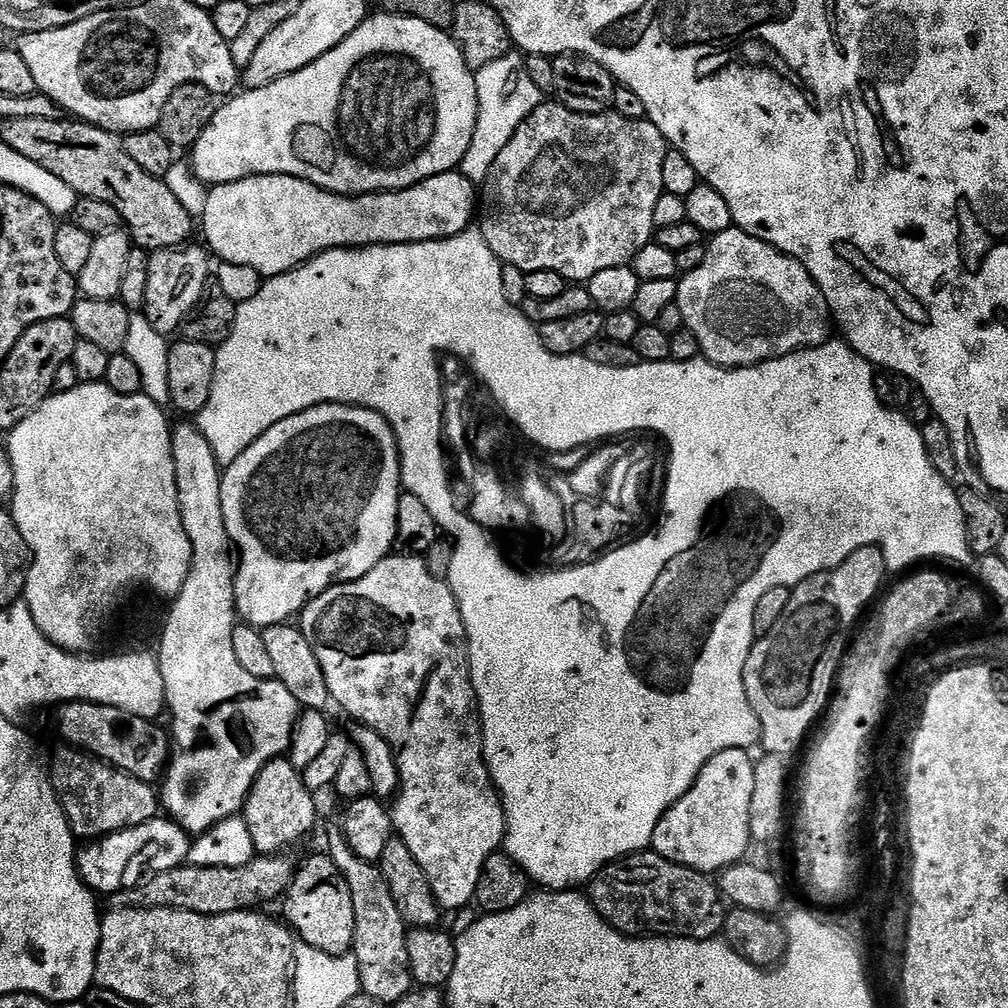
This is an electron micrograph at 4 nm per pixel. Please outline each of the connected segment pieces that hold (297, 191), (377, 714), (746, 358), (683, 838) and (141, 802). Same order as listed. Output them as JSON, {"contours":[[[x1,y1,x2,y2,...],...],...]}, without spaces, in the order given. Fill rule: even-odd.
{"contours":[[[460,171,443,172,434,178,426,178,409,188,403,188,397,192,371,192,365,196,343,196,322,190,302,178,293,176,251,176,238,182,229,184,217,184,209,191,206,202,206,214,202,218,204,224,204,236,208,239,207,247,213,257,219,258,223,262,234,262,238,266,250,266,258,270,265,278,280,276,283,272,289,272,312,260,315,256,321,256,323,252,329,252,335,248,371,248,373,244,421,244,427,240,445,240,451,236,457,236,460,232,465,232,473,223,478,212,478,188,471,184]],[[390,554,370,574,360,580,351,580,345,584,336,584,327,588,318,598,314,598,304,607,298,617,298,627,306,634,306,642,314,646,314,654,318,657,318,666,322,666,322,674,326,674,326,686,330,690,334,704,337,704,353,721,370,726,390,742,398,762,400,775,400,790,390,804,392,827,395,835,414,854,418,866,426,873,430,881,430,890,434,890,434,898,440,903,441,909,464,908,476,899,478,877,482,875,482,866,486,866,486,858,490,854,501,851,504,843,504,833,507,832,504,807,500,794,492,783,492,775,484,761,484,734,480,731,480,717,476,706,476,693,472,691,472,675,468,669,468,635,462,622,462,614,458,610,458,602,454,598,452,587,447,580,434,578,424,565,423,559,416,554]],[[735,226,720,232,717,236,711,237,707,241,704,257,702,258,702,266,698,266,698,270,690,270,679,277,676,285,675,303,682,310,685,328,691,330,694,338,698,338,698,346,703,359,710,361,711,364,718,365,720,368,749,368,767,360,777,360,786,354,801,352,803,348,816,348,820,344,827,344,834,332,832,311,828,309,828,303,822,294,822,290,816,285,814,278,806,270,806,266,802,266,802,262,798,262,794,257,787,256,784,252,779,252,774,246,770,246,750,234,746,234]],[[747,748,722,750,722,754,714,754,714,758,702,766,694,786,690,786,690,790,686,790,678,802,671,804,658,822,650,845,651,851,675,864,709,874,719,874,724,869,741,863,747,857,744,855,748,852,748,844,753,843,750,834,750,798,754,798,756,760,752,755]],[[60,746,50,756,50,775,56,797,64,808,72,835,84,842,95,842,112,832,136,828,147,820,157,819,160,804,153,785,105,764,71,746]]]}

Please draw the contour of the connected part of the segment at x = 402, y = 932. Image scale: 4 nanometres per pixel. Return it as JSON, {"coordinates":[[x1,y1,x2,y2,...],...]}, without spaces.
{"coordinates":[[336,830,328,836,326,855,338,866,338,874,346,878,350,886,350,899,354,902,354,942,351,955,358,962,358,974,363,995,378,998,386,1006,394,1006,414,987,410,970,410,954,406,954,406,937,409,929,404,923,398,906,394,906,394,897,390,895,390,886,382,878,379,867,373,861,358,858,346,842,343,831]]}

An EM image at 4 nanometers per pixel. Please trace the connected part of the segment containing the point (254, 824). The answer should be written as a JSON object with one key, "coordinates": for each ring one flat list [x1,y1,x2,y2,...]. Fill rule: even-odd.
{"coordinates":[[287,758,271,760,258,774,242,809,242,819,246,822,246,830,250,830,257,853,275,856,302,843,316,824,316,800,304,784,301,769,295,768]]}

